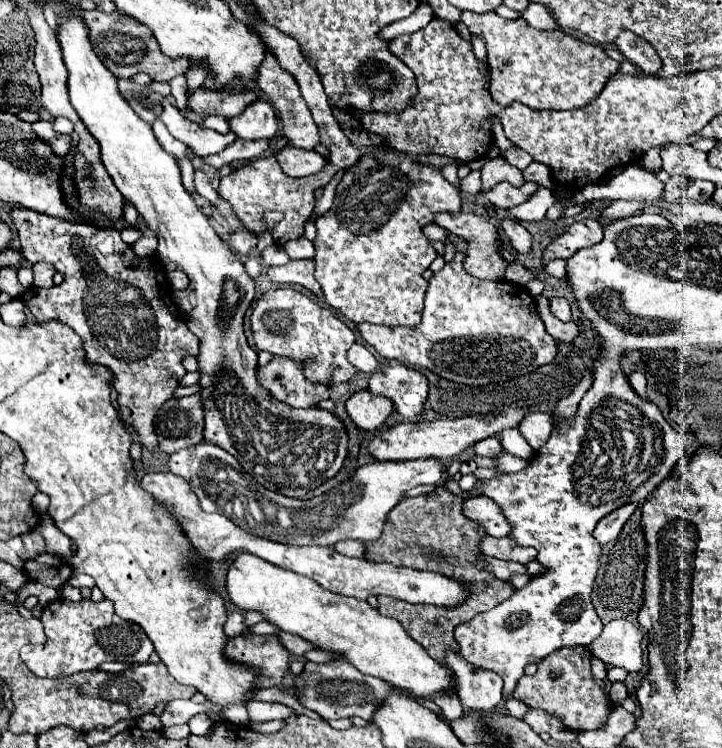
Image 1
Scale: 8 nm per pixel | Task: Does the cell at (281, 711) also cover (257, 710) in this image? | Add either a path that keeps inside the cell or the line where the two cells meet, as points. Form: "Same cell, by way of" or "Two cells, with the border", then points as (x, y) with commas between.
Same cell, by way of (279, 711)

